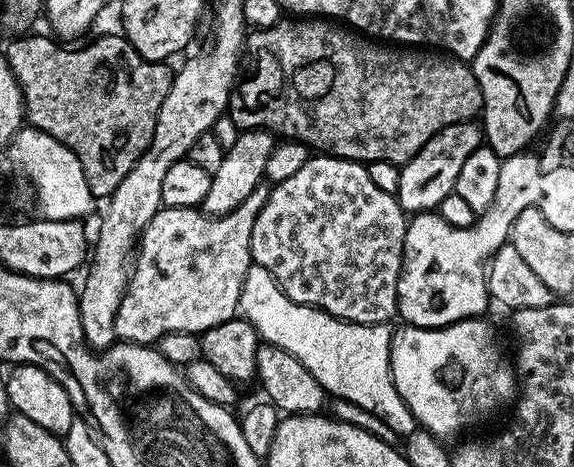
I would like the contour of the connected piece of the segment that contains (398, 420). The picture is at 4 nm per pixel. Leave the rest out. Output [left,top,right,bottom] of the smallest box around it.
[239,264,418,445]

